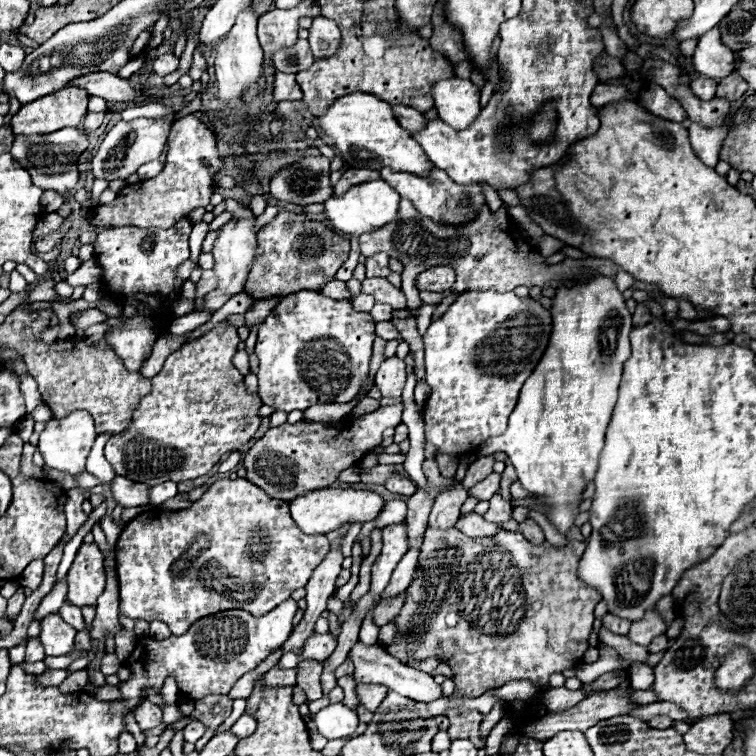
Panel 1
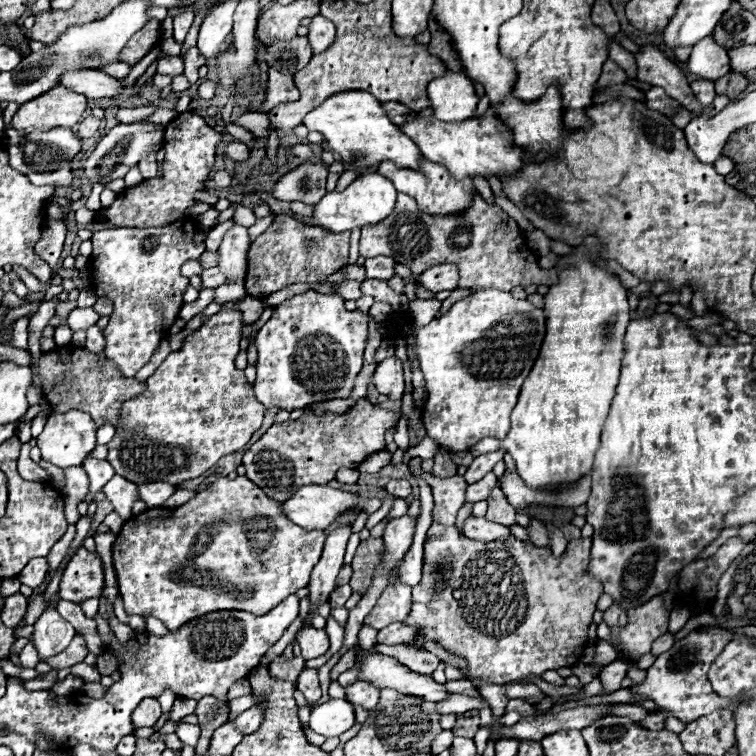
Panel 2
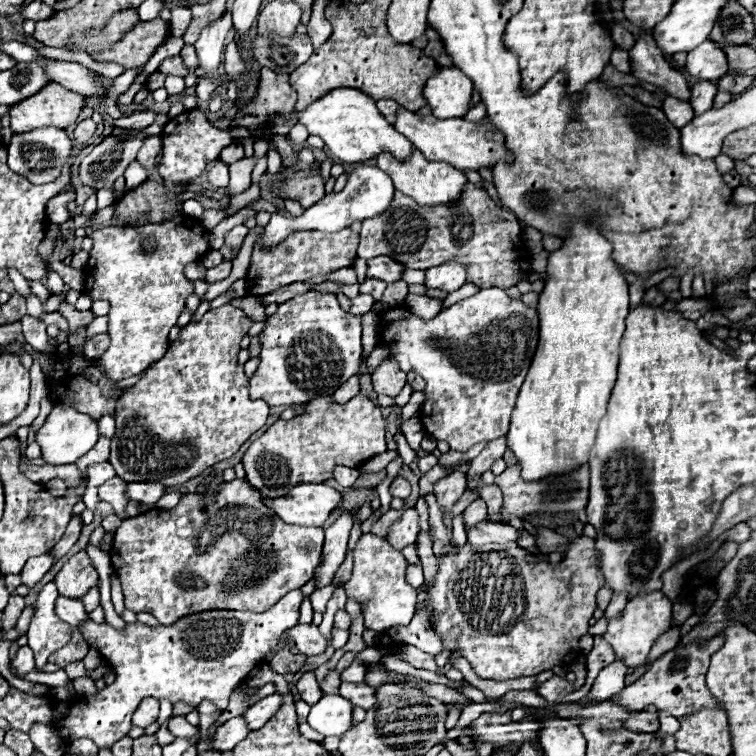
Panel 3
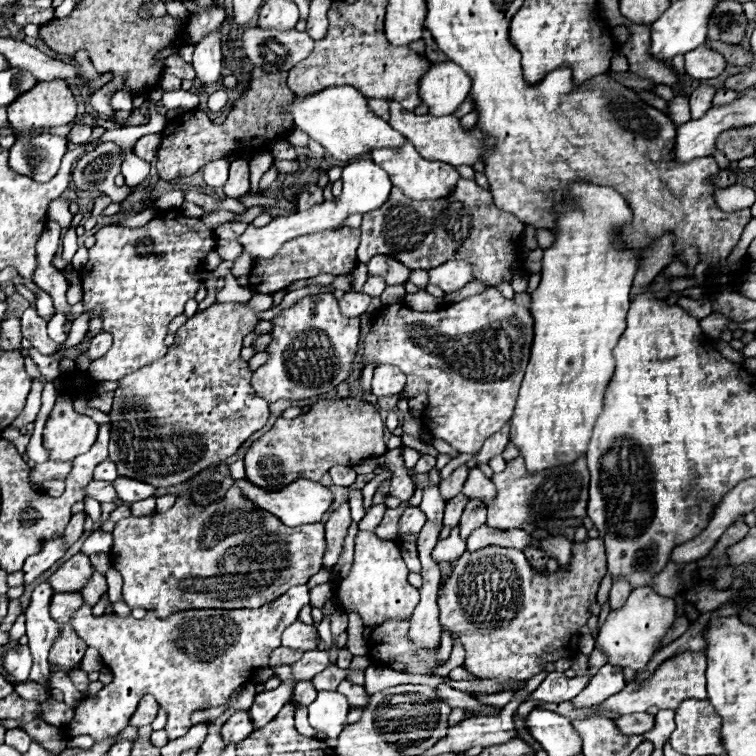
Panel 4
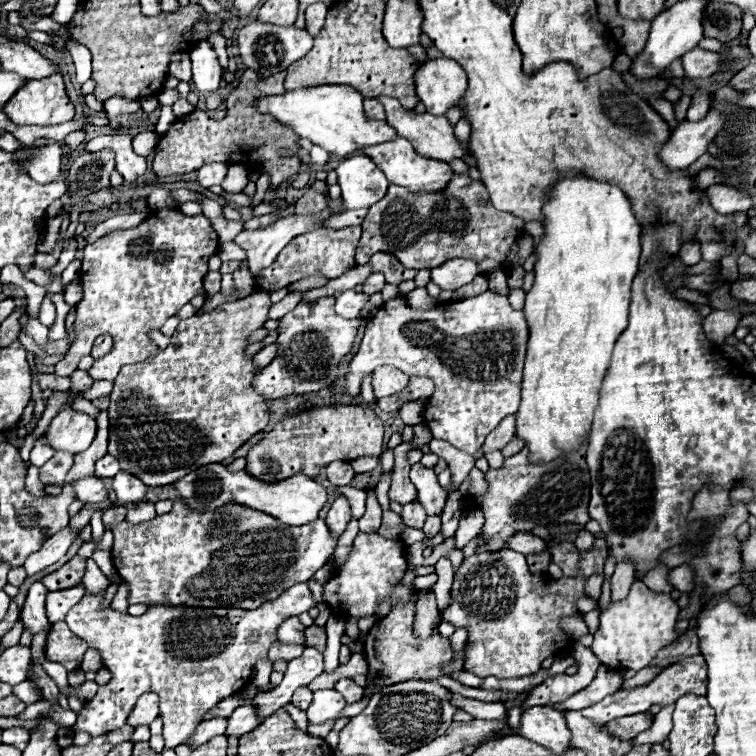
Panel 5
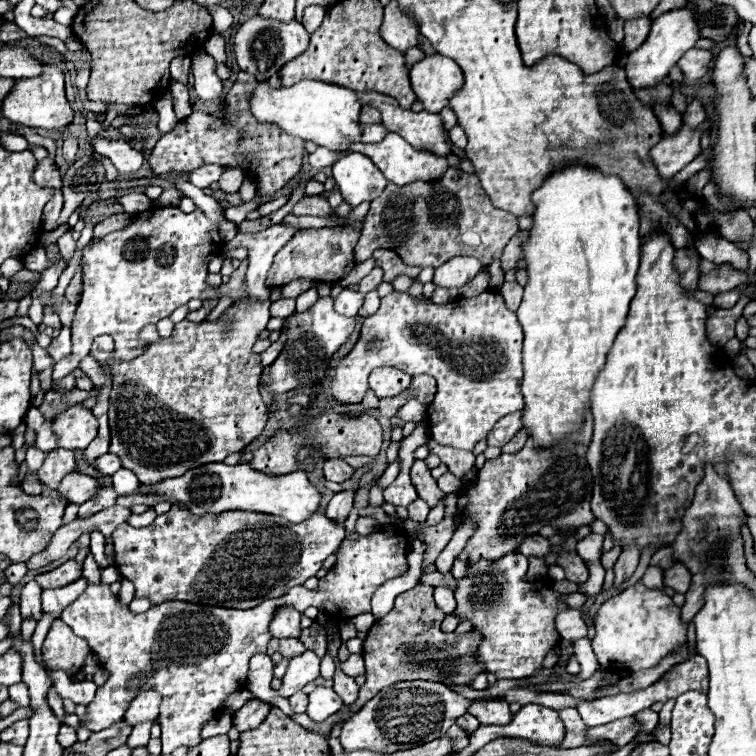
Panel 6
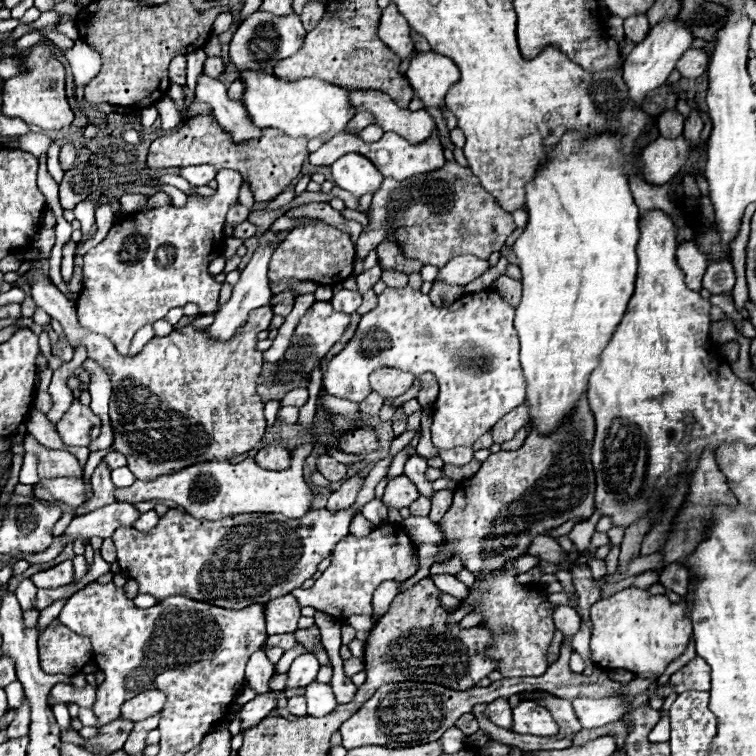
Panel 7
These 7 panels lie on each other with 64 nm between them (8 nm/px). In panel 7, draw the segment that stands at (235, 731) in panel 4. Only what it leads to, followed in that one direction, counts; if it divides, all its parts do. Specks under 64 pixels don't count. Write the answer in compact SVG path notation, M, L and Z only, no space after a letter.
M270 690L268 694L262 694L262 696L256 696L254 700L250 700L248 704L242 706L242 728L252 728L260 722L260 718L268 716L274 708L276 708L276 702L278 702L278 692L276 690Z

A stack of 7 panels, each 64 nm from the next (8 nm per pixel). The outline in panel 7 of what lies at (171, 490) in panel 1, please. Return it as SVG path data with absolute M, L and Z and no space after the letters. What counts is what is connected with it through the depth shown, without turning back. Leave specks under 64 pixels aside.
M126 466L112 470L112 482L114 482L114 486L130 486L134 480L136 480L134 474Z

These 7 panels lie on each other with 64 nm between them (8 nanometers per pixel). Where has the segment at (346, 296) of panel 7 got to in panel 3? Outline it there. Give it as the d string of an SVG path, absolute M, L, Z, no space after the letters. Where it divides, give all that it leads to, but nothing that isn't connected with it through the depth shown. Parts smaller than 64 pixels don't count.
M358 294L356 298L352 298L352 306L350 306L350 314L366 314L372 310L372 304L374 304L374 298L368 298L368 294Z

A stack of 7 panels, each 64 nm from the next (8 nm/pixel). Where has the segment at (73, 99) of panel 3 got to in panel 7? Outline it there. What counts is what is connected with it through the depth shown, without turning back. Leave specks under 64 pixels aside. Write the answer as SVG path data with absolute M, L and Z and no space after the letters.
M52 42L36 44L22 58L24 72L4 80L2 112L8 118L22 118L26 124L40 126L42 130L60 130L74 120L64 94L64 68L52 52Z

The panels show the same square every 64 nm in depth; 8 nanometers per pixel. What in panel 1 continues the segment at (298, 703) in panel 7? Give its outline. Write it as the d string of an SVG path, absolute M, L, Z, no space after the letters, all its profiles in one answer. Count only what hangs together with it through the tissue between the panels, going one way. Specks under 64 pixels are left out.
M302 660L298 664L298 682L296 684L304 690L304 694L310 702L322 698L320 674L322 674L322 664L316 660Z

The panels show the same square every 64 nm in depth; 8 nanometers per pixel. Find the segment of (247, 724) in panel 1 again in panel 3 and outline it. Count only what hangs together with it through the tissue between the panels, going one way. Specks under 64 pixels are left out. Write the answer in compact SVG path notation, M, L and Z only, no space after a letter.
M274 692L270 696L264 696L262 700L258 700L254 706L250 706L244 714L244 720L248 724L250 730L258 730L262 728L282 706L282 694Z

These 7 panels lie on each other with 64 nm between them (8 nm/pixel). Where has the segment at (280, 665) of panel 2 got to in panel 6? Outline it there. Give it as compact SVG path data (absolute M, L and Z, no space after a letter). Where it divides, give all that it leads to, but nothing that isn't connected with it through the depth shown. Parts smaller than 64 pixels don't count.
M280 638L280 648L278 648L280 652L282 652L282 656L296 656L296 654L302 654L306 648L304 648L304 644L300 642L300 640L296 640L296 638Z

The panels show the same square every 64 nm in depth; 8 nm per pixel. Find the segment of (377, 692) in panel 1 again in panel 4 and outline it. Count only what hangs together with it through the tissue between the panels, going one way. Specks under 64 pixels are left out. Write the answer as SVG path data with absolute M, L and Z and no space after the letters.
M342 680L338 686L338 692L344 694L348 698L350 706L366 706L368 704L368 694L364 690L364 686L358 684L350 684L350 680Z

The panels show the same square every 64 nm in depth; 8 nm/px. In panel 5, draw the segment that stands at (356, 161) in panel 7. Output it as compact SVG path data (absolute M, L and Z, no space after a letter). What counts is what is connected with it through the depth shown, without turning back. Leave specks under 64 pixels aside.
M358 154L344 158L334 170L346 210L370 208L388 190L388 180L384 172L368 156Z

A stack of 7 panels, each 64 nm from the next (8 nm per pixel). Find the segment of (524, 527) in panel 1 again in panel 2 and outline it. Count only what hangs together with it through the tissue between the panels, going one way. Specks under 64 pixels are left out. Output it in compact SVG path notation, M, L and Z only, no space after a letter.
M530 520L528 538L530 538L530 542L532 542L534 546L540 546L540 548L548 548L548 546L550 546L548 530L546 530L546 526L544 526L540 520Z

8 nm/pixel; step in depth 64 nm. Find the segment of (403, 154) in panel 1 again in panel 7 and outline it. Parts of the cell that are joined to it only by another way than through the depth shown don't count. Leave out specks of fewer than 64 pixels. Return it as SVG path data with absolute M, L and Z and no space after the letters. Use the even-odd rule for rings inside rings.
M238 70L238 76L244 82L242 102L252 122L260 128L280 128L288 136L326 136L328 140L344 132L344 126L354 116L352 106L348 106L348 90L340 86L326 84L316 78L284 82L274 74L266 74L260 70ZM370 124L366 126L358 136L360 138L364 138L364 142L376 142L376 138L382 138L382 130L380 130L380 126L376 126L376 124Z

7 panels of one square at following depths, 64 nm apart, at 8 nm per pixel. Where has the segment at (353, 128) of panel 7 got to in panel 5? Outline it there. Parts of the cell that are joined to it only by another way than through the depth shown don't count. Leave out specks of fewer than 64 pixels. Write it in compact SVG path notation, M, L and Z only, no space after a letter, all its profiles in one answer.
M366 98L364 100L364 114L370 120L384 120L386 118L384 108L382 108L382 104L376 98Z

